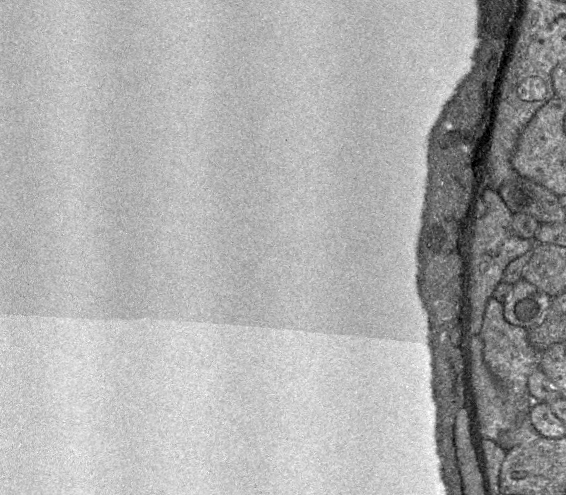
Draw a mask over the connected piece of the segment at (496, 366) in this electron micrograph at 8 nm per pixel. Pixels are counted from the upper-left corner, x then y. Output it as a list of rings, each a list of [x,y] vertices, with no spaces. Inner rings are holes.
[[[491,297],[479,336],[483,342],[483,358],[493,375],[504,382],[506,389],[524,390],[528,394],[528,379],[539,368],[540,353],[530,343],[528,329],[509,323],[504,317],[503,303]]]

